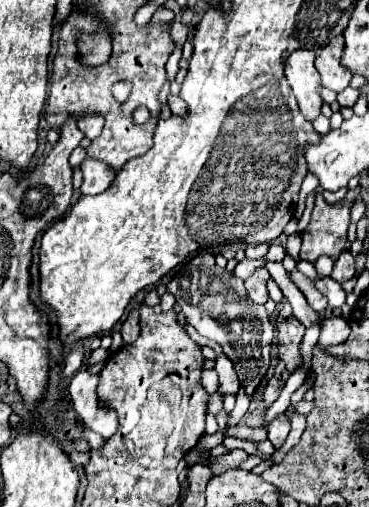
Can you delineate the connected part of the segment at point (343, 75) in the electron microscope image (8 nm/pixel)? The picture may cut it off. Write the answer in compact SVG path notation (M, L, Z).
M337 36L325 48L317 50L315 58L315 68L321 74L321 84L333 92L341 92L343 88L349 86L351 80L351 72L339 64L341 50L343 50L343 36Z

